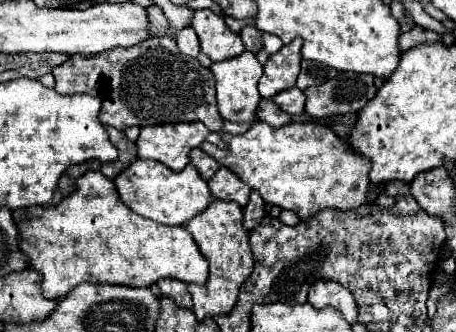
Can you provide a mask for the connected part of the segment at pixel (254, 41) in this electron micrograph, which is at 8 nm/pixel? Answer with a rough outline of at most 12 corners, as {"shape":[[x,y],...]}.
{"shape":[[253,25],[241,29],[247,51],[257,53],[263,47],[261,31]]}

